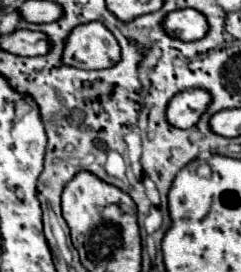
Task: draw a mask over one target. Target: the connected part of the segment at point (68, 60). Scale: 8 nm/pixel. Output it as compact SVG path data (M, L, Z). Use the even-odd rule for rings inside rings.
M88 22L72 28L62 52L62 64L82 70L110 68L118 60L120 46L102 22Z

